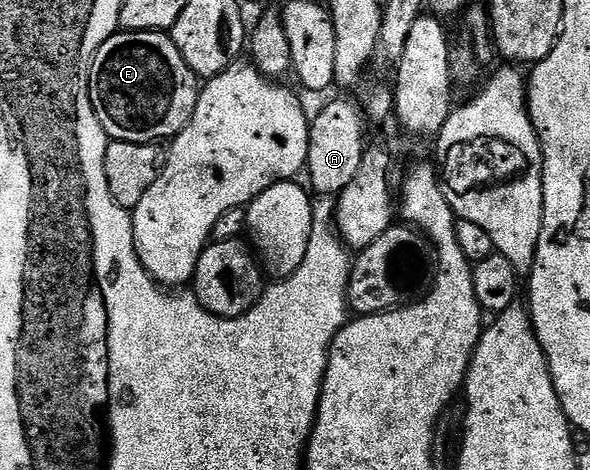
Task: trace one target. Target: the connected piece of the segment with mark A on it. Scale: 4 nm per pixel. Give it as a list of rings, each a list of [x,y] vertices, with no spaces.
[[[335,100],[325,105],[316,116],[314,113],[310,121],[309,154],[305,169],[305,176],[311,179],[309,188],[312,193],[323,198],[335,198],[345,190],[345,186],[349,186],[349,182],[353,182],[365,151],[363,120],[365,116],[360,105],[358,108],[351,100]]]

